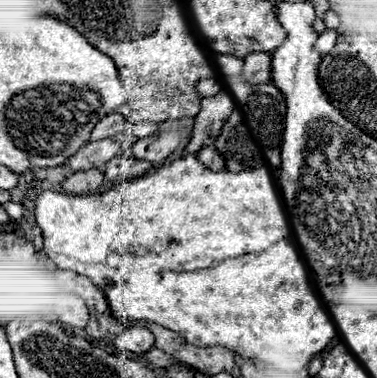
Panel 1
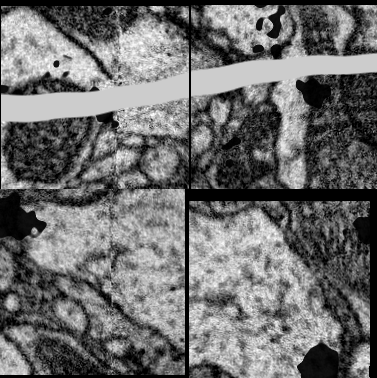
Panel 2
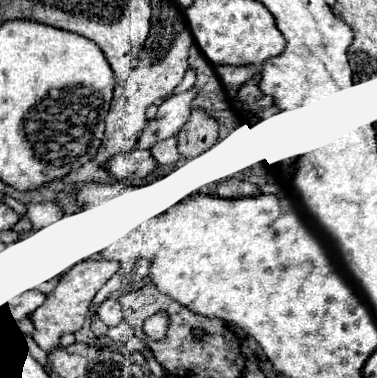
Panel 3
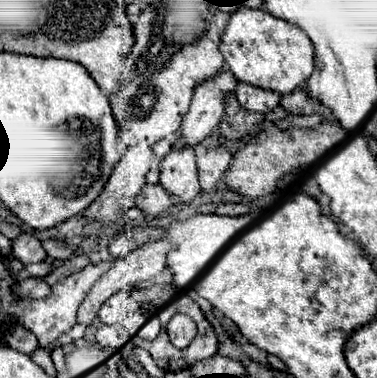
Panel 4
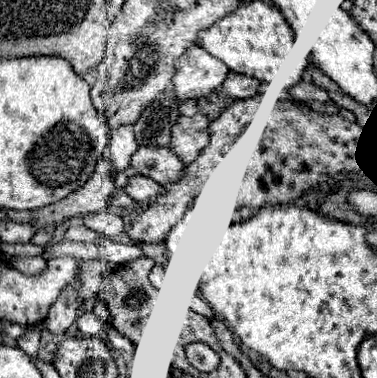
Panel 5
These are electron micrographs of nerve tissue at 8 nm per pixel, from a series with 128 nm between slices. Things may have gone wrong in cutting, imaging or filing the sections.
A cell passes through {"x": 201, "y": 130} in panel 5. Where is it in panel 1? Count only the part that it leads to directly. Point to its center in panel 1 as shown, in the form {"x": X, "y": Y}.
{"x": 160, "y": 147}

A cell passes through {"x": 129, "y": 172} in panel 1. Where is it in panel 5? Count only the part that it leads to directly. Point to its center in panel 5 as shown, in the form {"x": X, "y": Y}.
{"x": 160, "y": 165}

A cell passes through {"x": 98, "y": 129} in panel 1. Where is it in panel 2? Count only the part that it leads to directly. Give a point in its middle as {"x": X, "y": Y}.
{"x": 108, "y": 140}

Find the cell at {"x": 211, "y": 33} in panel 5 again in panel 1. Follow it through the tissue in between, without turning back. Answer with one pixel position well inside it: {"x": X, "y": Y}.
{"x": 231, "y": 23}

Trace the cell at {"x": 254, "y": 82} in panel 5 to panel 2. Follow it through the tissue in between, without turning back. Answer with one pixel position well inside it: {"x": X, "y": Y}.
{"x": 256, "y": 91}

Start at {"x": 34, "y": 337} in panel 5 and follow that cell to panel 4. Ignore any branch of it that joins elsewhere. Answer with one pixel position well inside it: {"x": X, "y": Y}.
{"x": 43, "y": 358}

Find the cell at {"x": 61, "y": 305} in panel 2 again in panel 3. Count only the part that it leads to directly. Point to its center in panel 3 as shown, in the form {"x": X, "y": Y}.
{"x": 111, "y": 314}

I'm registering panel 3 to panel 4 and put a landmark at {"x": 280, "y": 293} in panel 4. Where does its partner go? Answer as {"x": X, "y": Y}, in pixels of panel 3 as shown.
{"x": 312, "y": 314}

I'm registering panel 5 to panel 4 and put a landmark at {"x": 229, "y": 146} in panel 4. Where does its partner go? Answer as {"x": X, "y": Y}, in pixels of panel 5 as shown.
{"x": 208, "y": 127}

